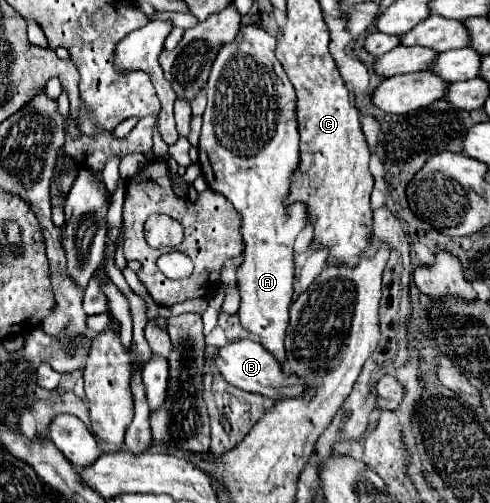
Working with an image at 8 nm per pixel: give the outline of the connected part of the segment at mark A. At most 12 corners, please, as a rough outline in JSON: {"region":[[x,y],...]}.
{"region":[[247,26],[207,82],[199,164],[243,216],[237,316],[285,364],[303,202],[297,96]]}

